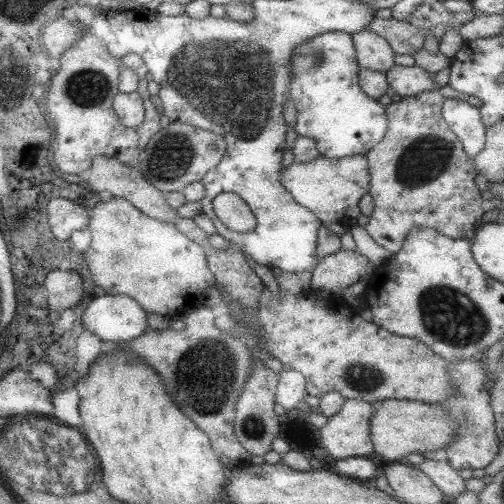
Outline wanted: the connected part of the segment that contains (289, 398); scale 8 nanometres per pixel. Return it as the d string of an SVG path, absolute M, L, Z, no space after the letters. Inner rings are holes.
M284 369L279 372L279 383L275 392L275 403L285 410L296 410L307 394L305 376L297 370Z

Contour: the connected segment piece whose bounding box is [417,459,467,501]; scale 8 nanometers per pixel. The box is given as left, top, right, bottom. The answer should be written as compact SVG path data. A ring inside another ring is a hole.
M428 460L418 464L418 468L433 480L433 483L445 494L449 501L453 501L467 490L467 482L458 469L452 468L444 461Z

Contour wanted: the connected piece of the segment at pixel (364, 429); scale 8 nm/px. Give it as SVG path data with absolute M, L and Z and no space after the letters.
M345 399L342 408L320 430L325 450L336 460L365 457L374 452L371 437L372 415L376 404Z

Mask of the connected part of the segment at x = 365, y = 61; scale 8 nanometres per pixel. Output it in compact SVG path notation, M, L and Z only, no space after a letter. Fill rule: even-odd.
M364 30L352 35L352 42L360 68L387 72L395 65L396 54L382 36Z

